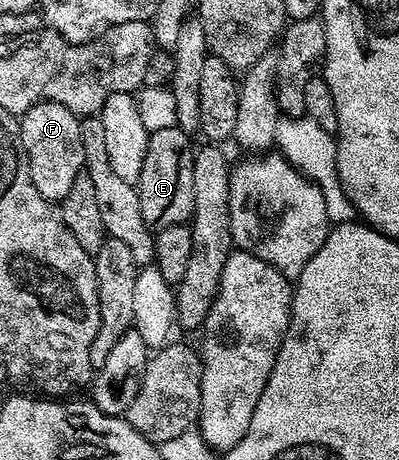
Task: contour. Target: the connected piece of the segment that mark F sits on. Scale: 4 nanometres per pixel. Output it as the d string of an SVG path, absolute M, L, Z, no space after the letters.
M45 98L33 103L26 107L19 120L19 148L27 157L27 176L32 180L35 190L39 190L44 200L61 202L71 190L77 173L85 167L80 136L81 120L77 112L58 104L56 99Z

